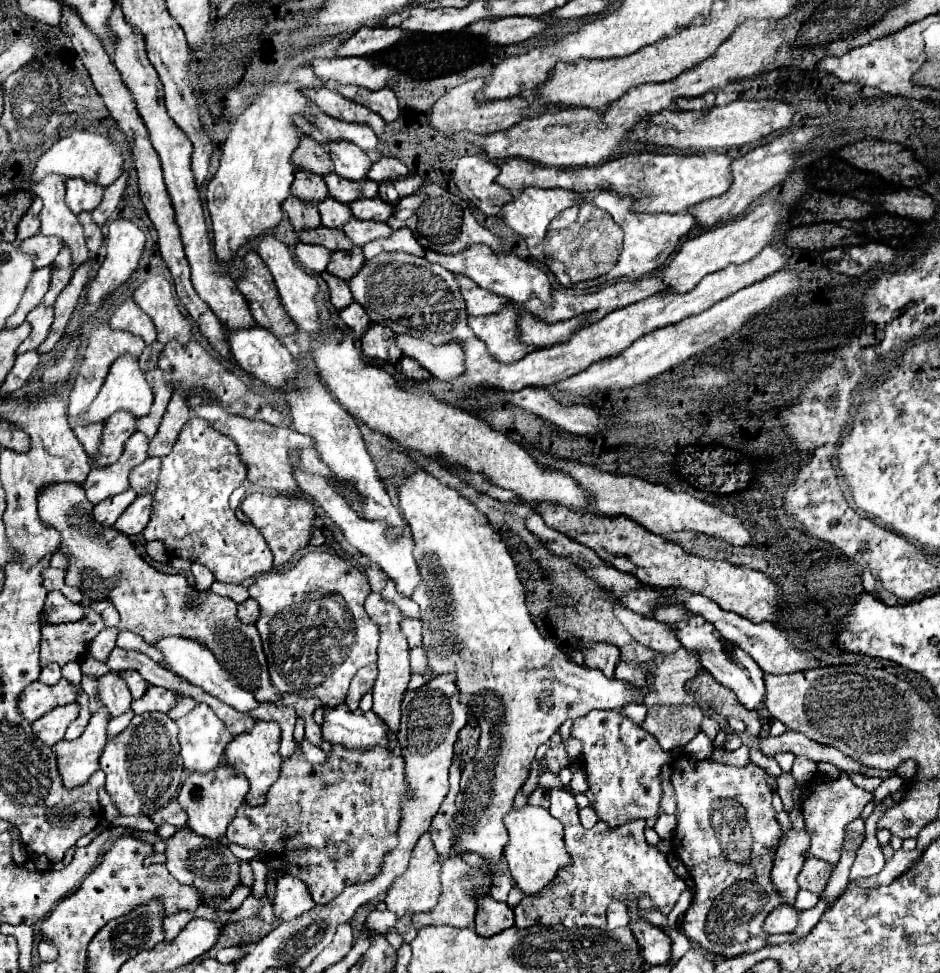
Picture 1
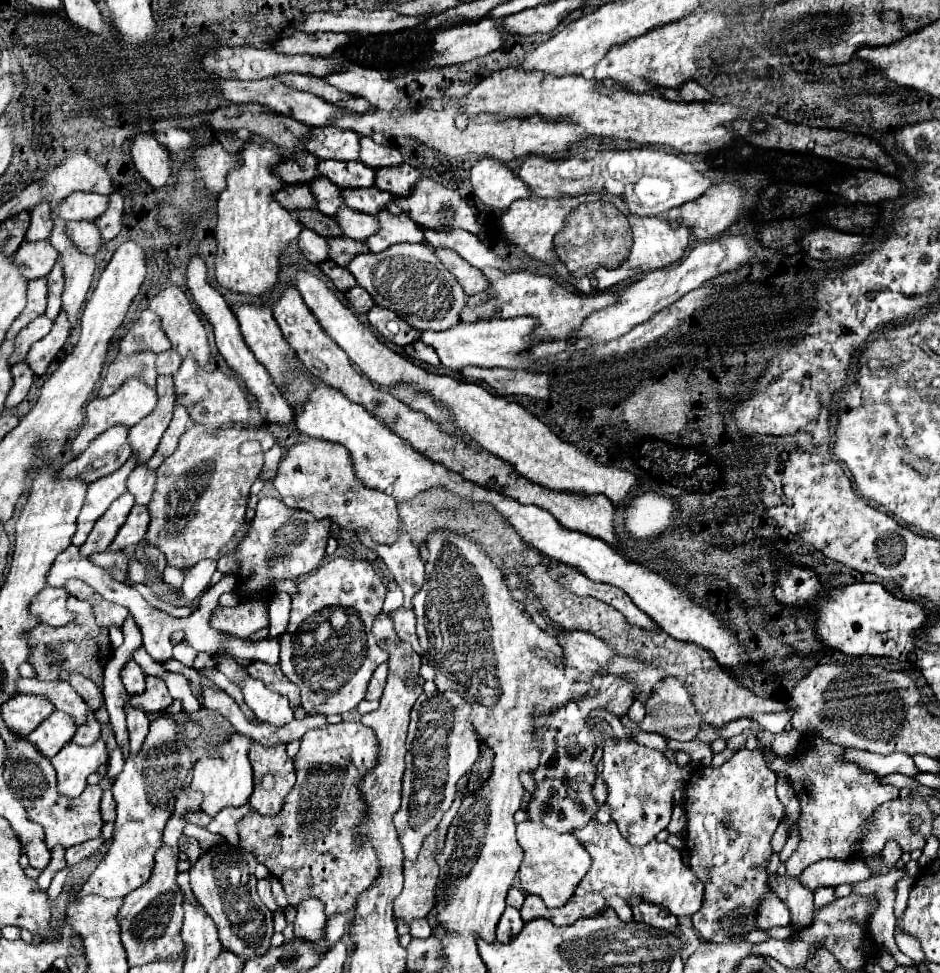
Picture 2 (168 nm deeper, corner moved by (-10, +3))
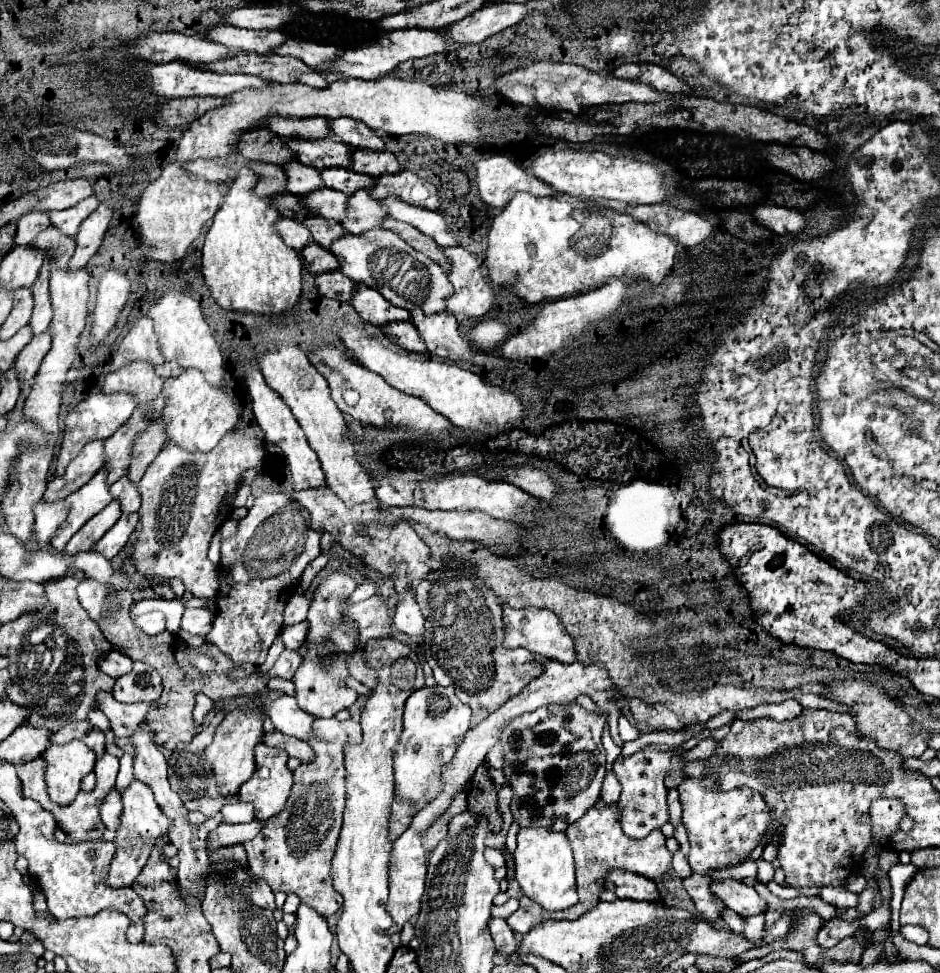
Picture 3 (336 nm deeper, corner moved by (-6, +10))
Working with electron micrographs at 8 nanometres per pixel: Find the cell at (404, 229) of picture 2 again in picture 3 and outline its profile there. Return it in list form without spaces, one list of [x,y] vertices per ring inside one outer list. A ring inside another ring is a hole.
[[[358,190],[352,196],[348,196],[348,210],[346,216],[340,220],[344,230],[350,234],[360,234],[370,228],[380,228],[382,220],[386,218],[386,212],[382,210],[380,200],[370,198],[366,190]]]

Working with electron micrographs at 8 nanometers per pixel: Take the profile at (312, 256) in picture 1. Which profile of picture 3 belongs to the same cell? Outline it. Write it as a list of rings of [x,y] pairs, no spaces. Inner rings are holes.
[[[278,218],[274,224],[274,230],[280,234],[284,244],[294,248],[296,252],[300,252],[310,242],[310,232],[306,230],[306,226],[302,226],[302,222],[296,222],[290,218]]]

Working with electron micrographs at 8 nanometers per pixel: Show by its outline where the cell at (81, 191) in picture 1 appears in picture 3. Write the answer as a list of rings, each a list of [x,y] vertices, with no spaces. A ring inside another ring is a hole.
[[[90,196],[82,202],[78,202],[78,206],[72,206],[66,210],[52,210],[48,216],[50,216],[52,226],[56,226],[64,236],[76,236],[82,220],[86,220],[96,210],[98,204],[100,204],[98,198]]]

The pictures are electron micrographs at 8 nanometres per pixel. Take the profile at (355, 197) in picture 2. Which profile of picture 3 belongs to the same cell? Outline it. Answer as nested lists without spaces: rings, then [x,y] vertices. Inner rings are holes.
[[[330,168],[330,170],[320,170],[320,174],[322,174],[324,186],[328,186],[332,190],[340,190],[346,196],[354,194],[360,188],[366,190],[374,184],[374,180],[370,176],[358,174],[354,170],[334,170],[334,168]]]

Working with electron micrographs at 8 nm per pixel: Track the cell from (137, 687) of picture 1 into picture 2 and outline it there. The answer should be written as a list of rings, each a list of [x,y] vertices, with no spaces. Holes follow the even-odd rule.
[[[136,661],[126,663],[126,667],[120,673],[120,679],[122,679],[126,691],[132,695],[140,695],[146,689],[146,675]]]

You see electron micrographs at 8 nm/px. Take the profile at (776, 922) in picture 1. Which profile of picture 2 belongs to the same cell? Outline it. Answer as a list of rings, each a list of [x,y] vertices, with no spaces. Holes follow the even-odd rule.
[[[770,893],[770,897],[766,897],[766,901],[762,901],[762,905],[760,905],[758,929],[790,925],[790,919],[792,919],[792,913],[790,913],[788,905],[784,905],[784,901],[780,901],[774,893]]]

